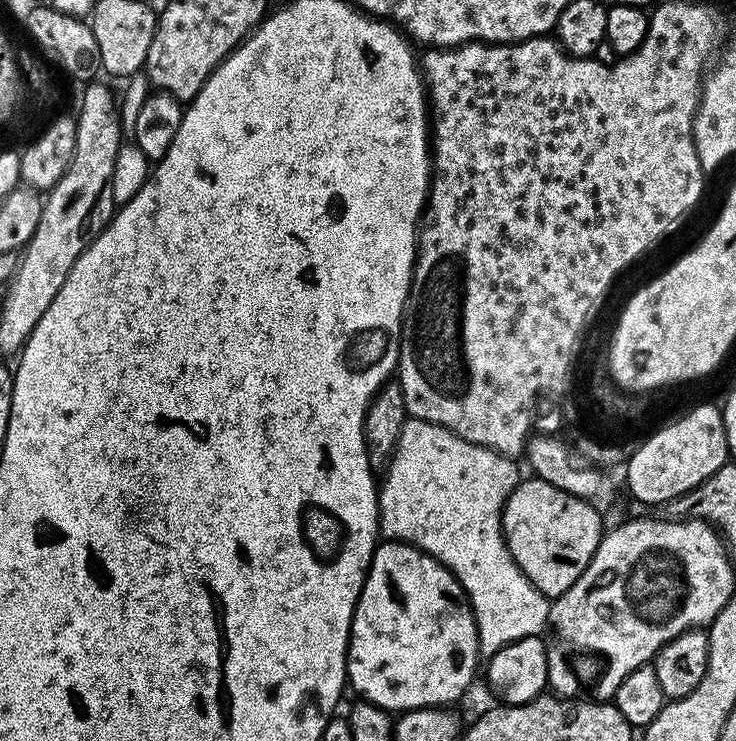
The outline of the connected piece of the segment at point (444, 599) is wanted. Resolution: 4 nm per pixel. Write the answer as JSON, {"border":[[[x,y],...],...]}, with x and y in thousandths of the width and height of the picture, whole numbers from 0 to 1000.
{"border":[[[516,731],[511,735],[511,746],[500,765],[500,777],[495,783],[495,795],[489,798],[489,806],[484,814],[484,822],[478,830],[478,854],[473,858],[473,910],[471,922],[485,934],[490,946],[512,950],[514,954],[533,964],[556,961],[560,955],[602,955],[614,953],[614,949],[635,931],[647,912],[647,895],[655,891],[652,884],[652,862],[647,849],[647,835],[640,819],[630,811],[630,794],[620,783],[613,765],[599,761],[594,752],[565,740],[561,734],[545,734],[542,731]]]}

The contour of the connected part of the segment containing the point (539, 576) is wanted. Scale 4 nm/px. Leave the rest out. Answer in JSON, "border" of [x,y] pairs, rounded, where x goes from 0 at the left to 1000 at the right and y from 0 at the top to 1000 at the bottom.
{"border":[[[712,645],[685,677],[682,717],[685,733],[717,784],[738,804],[754,807],[785,785],[802,753],[807,753],[818,722],[818,696],[811,682],[798,682],[791,672],[747,656],[747,650]]]}

